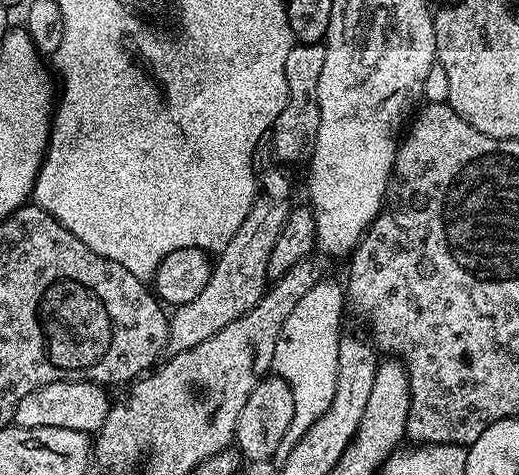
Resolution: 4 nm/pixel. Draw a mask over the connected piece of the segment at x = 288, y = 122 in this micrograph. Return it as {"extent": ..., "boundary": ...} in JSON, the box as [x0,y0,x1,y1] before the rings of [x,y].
{"extent":[269,42,325,163],"boundary":[[[300,42],[291,49],[285,59],[285,80],[289,84],[289,96],[281,116],[269,131],[269,143],[275,153],[276,163],[306,163],[315,149],[317,128],[321,124],[321,108],[317,104],[317,80],[321,80],[321,68],[325,65],[325,45],[323,42],[305,44]]]}

